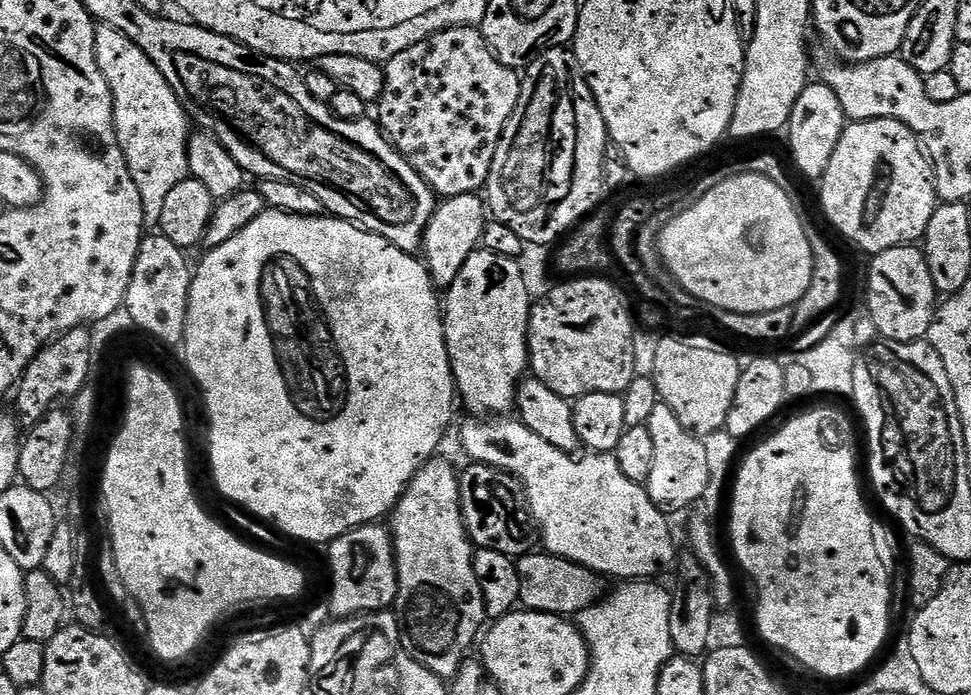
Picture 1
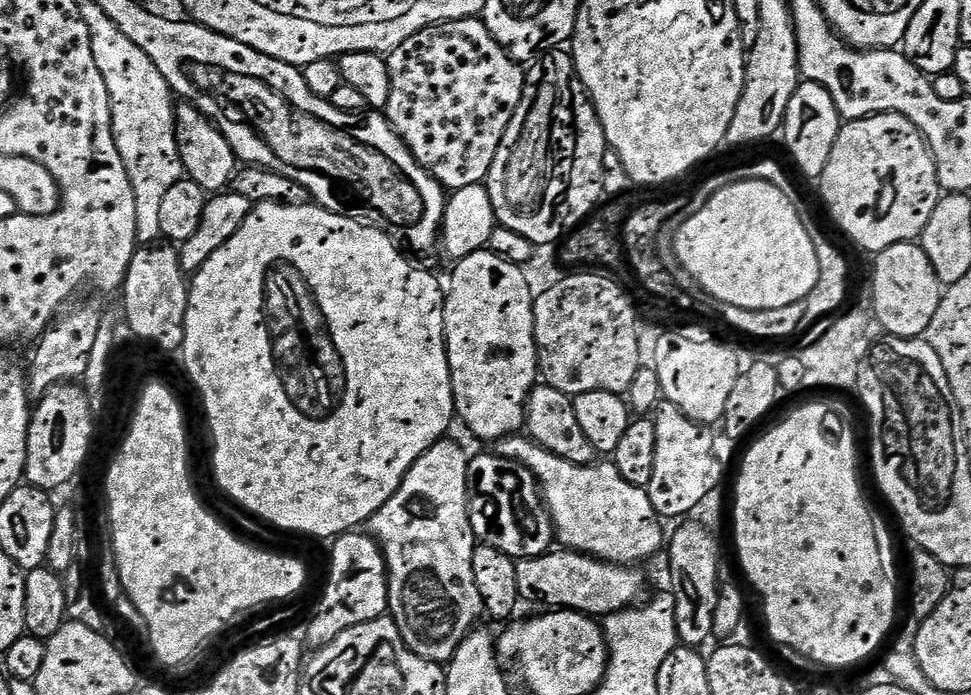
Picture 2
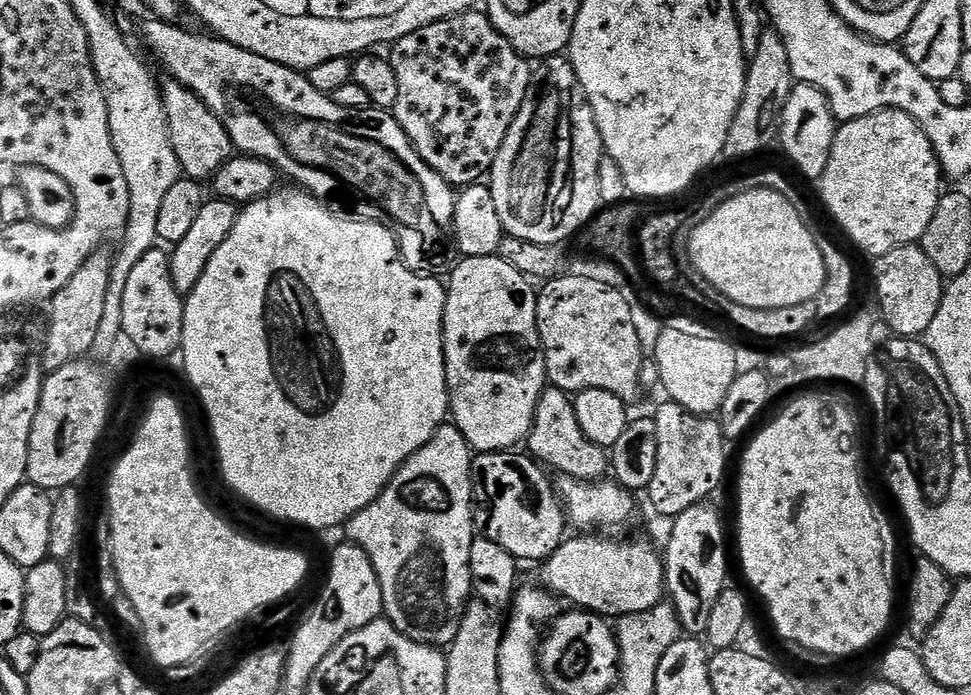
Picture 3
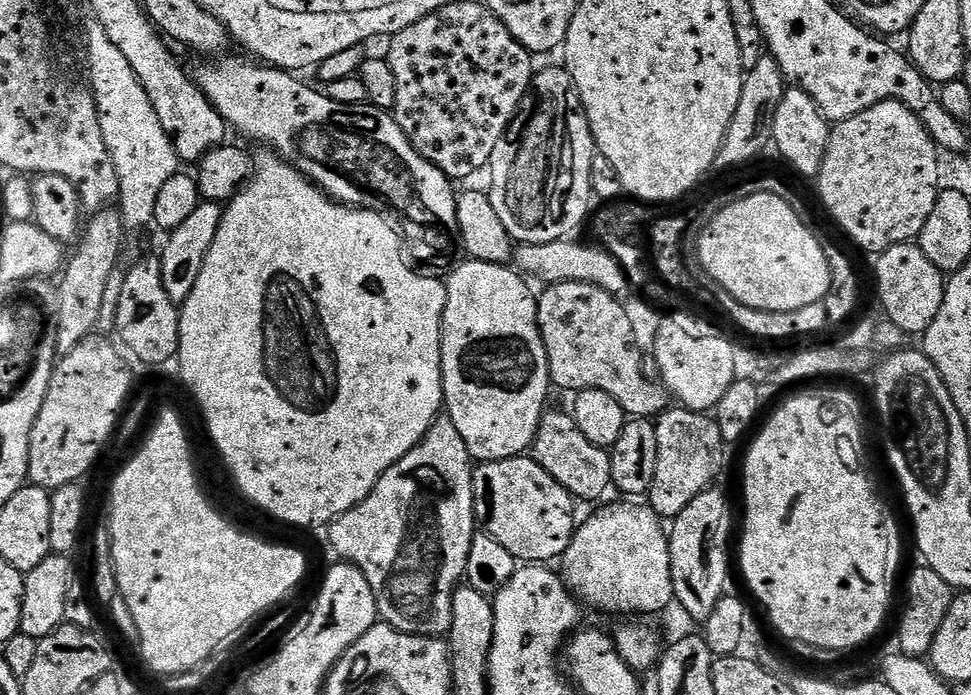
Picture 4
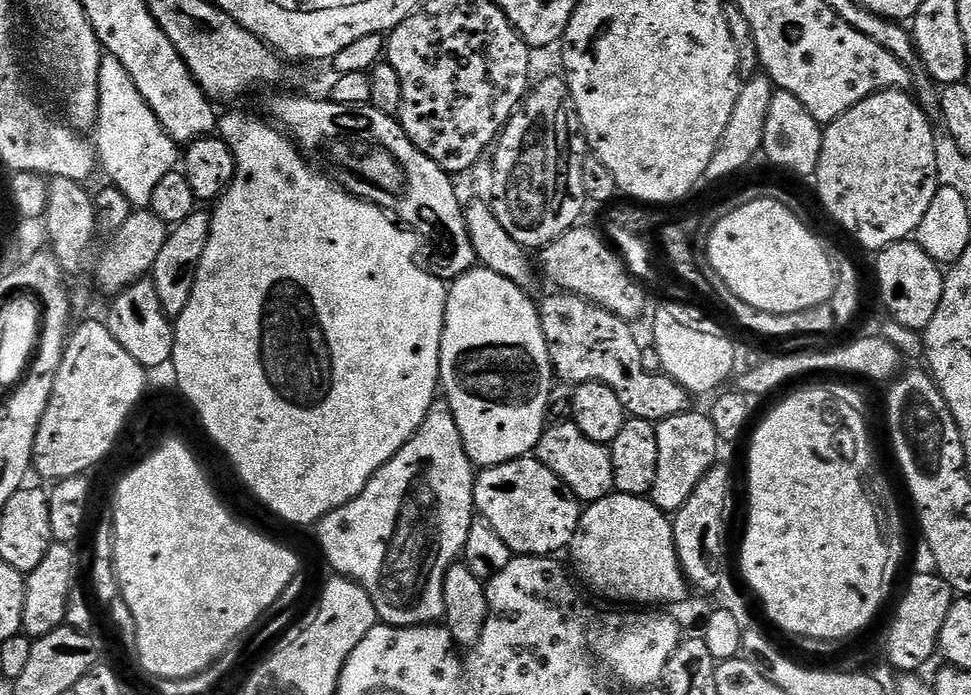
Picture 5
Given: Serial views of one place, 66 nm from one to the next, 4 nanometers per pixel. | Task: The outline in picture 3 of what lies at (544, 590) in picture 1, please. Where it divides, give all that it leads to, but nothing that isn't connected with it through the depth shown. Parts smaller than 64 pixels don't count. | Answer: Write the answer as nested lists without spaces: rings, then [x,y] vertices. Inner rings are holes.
[[[576,534],[573,540],[572,537],[565,539],[560,549],[539,565],[539,583],[561,601],[569,600],[572,603],[570,605],[577,609],[587,610],[605,618],[619,618],[635,612],[645,612],[661,603],[665,599],[666,589],[664,561],[658,548],[644,540],[636,540],[633,544],[611,544],[608,540],[611,539],[600,534]]]

